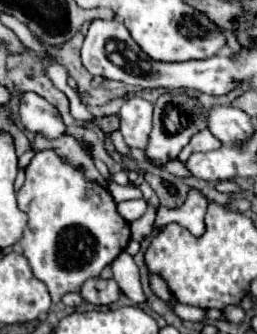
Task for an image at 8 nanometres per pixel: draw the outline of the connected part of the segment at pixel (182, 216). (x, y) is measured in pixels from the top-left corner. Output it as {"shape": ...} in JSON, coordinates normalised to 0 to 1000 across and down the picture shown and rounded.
{"shape":[[[747,566],[732,596],[716,602],[708,620],[693,626],[654,626],[654,620],[623,620],[615,644],[607,644],[607,680],[638,680],[654,668],[693,668],[708,680],[724,680],[747,704],[794,704],[802,674],[794,674],[794,644],[802,644],[802,590]]]}

